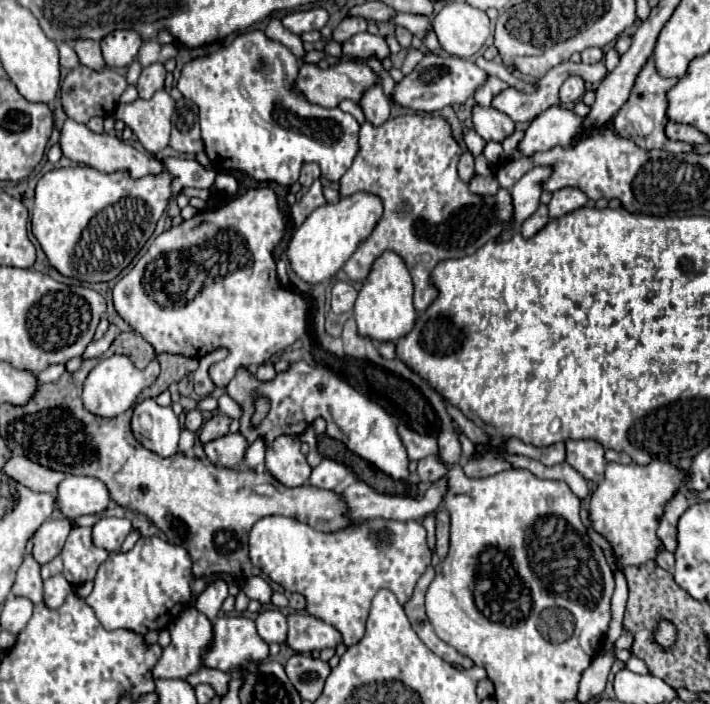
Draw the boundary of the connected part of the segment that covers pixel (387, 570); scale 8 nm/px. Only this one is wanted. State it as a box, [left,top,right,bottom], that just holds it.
[249,516,431,646]

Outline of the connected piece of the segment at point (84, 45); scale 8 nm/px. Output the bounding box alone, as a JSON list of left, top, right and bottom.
[73,38,105,70]

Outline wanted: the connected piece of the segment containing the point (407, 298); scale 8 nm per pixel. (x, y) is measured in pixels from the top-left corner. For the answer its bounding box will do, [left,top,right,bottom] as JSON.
[353,250,417,342]

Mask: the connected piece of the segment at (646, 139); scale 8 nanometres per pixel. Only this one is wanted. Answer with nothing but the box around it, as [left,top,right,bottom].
[613,56,693,154]

